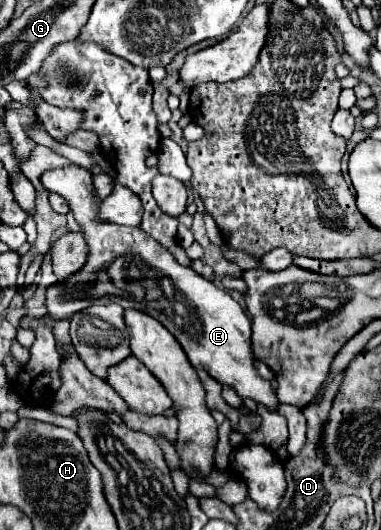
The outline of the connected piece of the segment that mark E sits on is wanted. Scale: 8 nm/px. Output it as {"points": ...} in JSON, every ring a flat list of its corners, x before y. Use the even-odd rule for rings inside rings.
{"points":[[66,166,66,168,54,168,54,170,46,170,42,176,40,176,40,182,42,182,42,186,48,190,48,192,56,192,56,194,60,194,62,198,66,198,68,200,68,204,70,204,70,210,74,212,74,216,76,216,76,220,82,224,82,232,84,232,84,238,86,242,88,242,88,250,90,250,90,254,88,254,88,262,86,262,86,266,78,272,78,274,74,274,68,282,64,282,64,284,56,284,56,286,50,286,48,288,48,292,46,292,46,308,48,308,48,314,50,314,50,318,52,320,58,320,58,318,70,318,74,312,78,312,78,310,82,310,82,308,88,308,88,306,92,306,92,304,110,304,110,302,118,302,122,308,136,308,136,310,142,310,142,312,146,312,146,314,150,314,150,316,154,316,156,320,160,320,174,336,176,336,176,340,180,342,180,346,184,348,184,352,186,352,186,356,188,356,188,360,190,360,190,364,194,366,194,368,202,368,202,370,206,370,216,382,222,382,222,384,226,384,226,386,230,386,230,388,234,388,236,390,236,394,240,396,240,398,250,398,250,400,254,400,256,404,262,404,262,406,266,406,270,412,276,412,278,410,278,406,280,406,280,402,278,402,278,396,276,396,276,390,272,388,272,384,268,382,268,380,262,380,260,378,260,374,256,372,256,368,254,368,254,354,252,354,252,330,250,330,250,318,246,316,246,312,242,310,242,306,228,294,228,292,224,292,224,290,220,290,216,284,212,284,212,282,208,282,204,276,200,276,200,274,196,274,192,268,186,268,186,266,182,266,182,264,178,264,176,262,176,258,164,248,164,246,160,246,158,242,154,242,154,238,150,238,146,232,142,232,140,228,128,228,128,226,118,226,118,224,104,224,104,222,96,222,96,214,98,214,98,206,100,206,100,198,96,196,96,192,94,192,94,186,92,186,92,174,88,172,88,170,84,170,84,168,80,168,80,166],[130,254,130,266,138,266,138,270,134,270,132,268,132,274,128,276,128,280,122,280,122,286,120,286,120,290,118,288,110,288,110,292,102,292,102,294,96,294,94,290,96,290,96,284,100,282,100,272,106,272,110,266,112,266,112,262,116,260,116,258,126,258]]}

